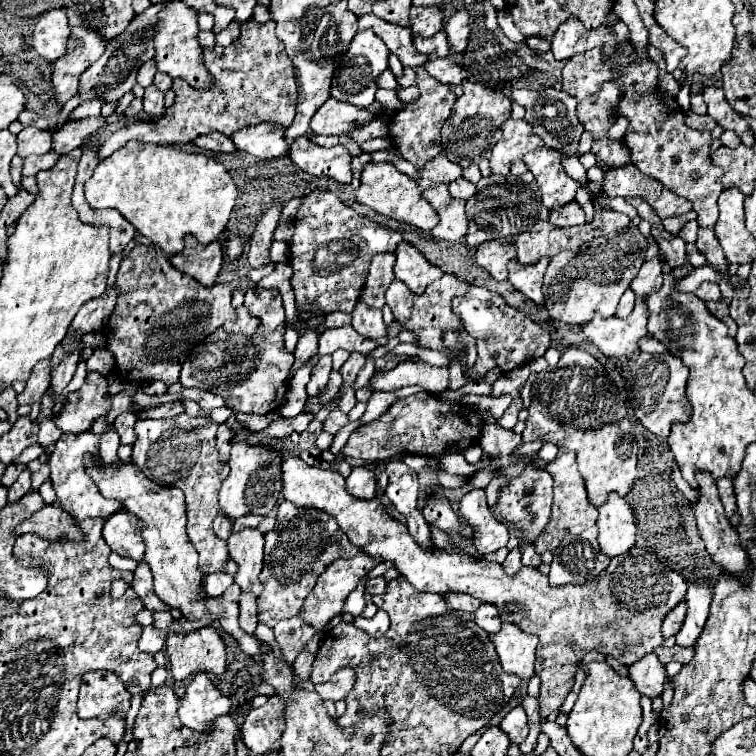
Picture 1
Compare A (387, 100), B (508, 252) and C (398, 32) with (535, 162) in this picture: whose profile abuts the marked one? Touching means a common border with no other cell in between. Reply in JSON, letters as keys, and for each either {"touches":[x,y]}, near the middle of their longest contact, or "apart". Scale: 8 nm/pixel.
{"A":"apart","B":"apart","C":"apart"}

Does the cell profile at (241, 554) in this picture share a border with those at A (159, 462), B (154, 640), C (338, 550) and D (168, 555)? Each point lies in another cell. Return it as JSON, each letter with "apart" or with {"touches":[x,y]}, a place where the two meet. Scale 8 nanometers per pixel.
{"A":{"touches":[228,550]},"B":"apart","C":{"touches":[262,566]},"D":"apart"}

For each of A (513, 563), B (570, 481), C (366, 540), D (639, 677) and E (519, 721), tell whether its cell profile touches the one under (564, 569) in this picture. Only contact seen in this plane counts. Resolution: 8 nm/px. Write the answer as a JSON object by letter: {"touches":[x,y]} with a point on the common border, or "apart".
{"A":"apart","B":{"touches":[572,534]},"C":{"touches":[578,584]},"D":"apart","E":"apart"}

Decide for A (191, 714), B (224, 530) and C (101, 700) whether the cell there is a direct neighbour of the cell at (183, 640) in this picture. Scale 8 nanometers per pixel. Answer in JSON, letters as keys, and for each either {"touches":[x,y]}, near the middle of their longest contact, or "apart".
{"A":{"touches":[203,672]},"B":"apart","C":"apart"}

